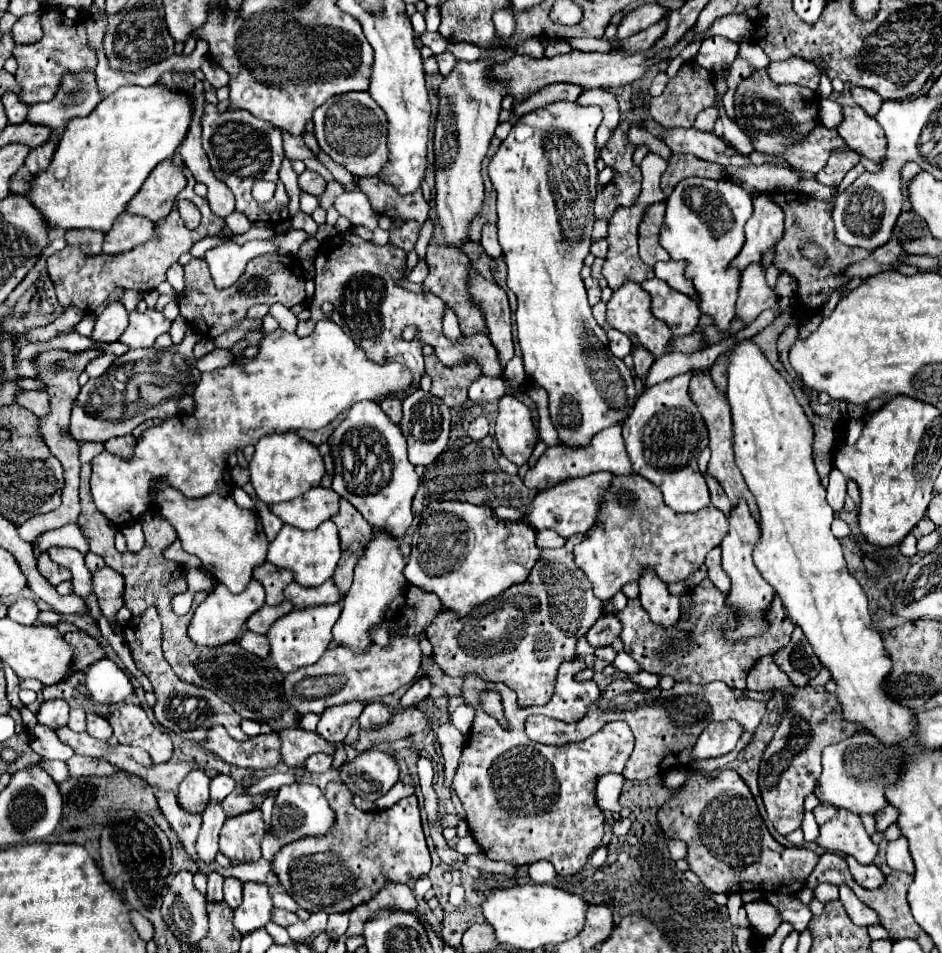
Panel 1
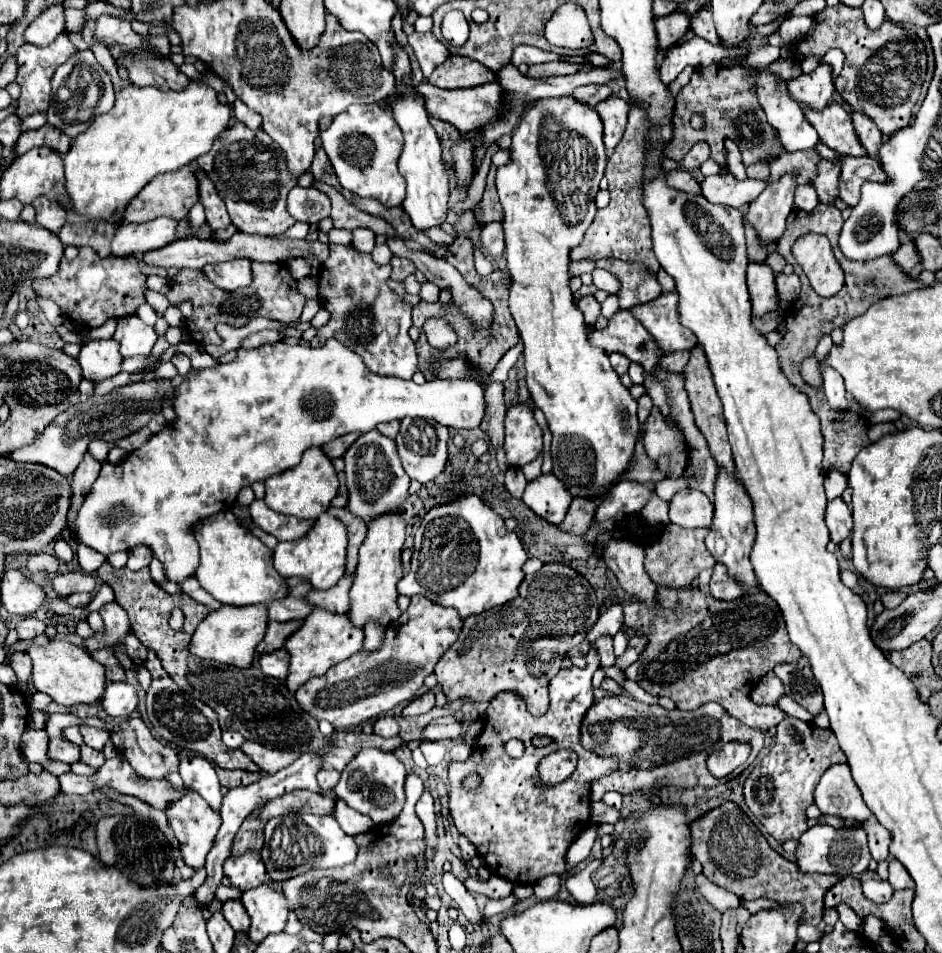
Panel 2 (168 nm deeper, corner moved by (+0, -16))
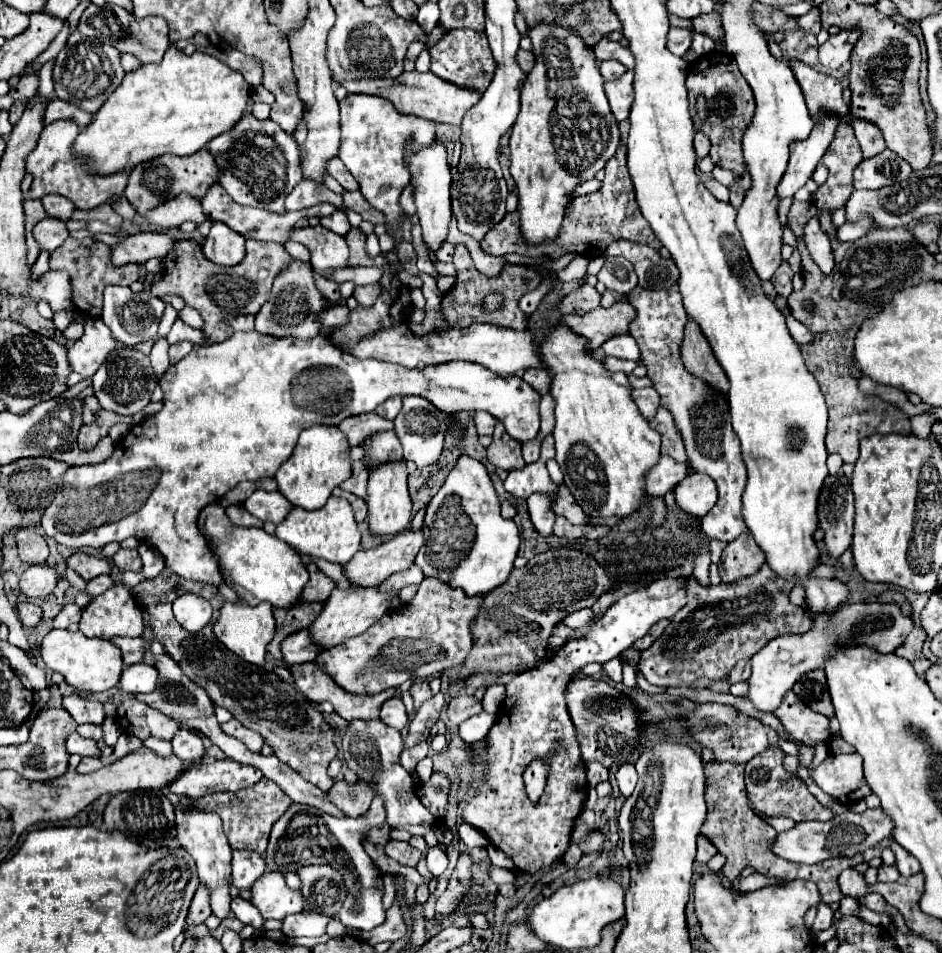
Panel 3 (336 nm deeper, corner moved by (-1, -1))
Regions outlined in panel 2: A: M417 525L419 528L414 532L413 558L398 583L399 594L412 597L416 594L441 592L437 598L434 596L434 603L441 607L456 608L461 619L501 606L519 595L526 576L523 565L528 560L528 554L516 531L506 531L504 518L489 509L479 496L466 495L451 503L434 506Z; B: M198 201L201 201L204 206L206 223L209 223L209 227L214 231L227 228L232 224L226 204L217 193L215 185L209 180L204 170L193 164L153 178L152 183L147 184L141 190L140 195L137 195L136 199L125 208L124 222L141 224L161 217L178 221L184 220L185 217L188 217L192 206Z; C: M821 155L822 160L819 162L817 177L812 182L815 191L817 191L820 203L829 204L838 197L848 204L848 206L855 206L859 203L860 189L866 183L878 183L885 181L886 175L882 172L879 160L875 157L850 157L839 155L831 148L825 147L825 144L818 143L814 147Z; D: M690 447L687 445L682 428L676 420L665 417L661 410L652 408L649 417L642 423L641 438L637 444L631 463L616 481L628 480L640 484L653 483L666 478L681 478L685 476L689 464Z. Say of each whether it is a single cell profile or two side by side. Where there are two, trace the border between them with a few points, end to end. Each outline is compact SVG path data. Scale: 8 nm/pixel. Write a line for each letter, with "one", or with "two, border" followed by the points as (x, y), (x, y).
A: one
B: two, border (195, 167), (193, 172), (197, 180), (199, 200)
C: two, border (822, 159), (826, 158), (830, 161), (836, 161), (840, 166), (837, 180), (838, 196)
D: two, border (640, 441), (645, 455), (666, 477)

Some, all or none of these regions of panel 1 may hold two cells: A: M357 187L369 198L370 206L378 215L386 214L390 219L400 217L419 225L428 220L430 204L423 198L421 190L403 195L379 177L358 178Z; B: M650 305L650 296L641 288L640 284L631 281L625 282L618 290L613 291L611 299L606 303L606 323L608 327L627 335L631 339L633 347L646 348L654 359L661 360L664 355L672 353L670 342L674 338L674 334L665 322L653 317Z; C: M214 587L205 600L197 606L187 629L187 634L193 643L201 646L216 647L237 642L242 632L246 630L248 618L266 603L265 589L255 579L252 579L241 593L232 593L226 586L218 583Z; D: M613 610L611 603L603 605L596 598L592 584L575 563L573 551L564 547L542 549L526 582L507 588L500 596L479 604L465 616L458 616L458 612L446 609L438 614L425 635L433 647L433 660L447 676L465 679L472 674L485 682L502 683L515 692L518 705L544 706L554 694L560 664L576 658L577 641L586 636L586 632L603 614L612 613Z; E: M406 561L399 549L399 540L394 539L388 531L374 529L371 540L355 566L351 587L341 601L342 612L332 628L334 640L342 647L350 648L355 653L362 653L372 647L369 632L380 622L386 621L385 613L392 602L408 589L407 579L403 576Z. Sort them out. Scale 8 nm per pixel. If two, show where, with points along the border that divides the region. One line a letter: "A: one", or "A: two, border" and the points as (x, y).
A: one
B: one
C: one
D: one
E: one

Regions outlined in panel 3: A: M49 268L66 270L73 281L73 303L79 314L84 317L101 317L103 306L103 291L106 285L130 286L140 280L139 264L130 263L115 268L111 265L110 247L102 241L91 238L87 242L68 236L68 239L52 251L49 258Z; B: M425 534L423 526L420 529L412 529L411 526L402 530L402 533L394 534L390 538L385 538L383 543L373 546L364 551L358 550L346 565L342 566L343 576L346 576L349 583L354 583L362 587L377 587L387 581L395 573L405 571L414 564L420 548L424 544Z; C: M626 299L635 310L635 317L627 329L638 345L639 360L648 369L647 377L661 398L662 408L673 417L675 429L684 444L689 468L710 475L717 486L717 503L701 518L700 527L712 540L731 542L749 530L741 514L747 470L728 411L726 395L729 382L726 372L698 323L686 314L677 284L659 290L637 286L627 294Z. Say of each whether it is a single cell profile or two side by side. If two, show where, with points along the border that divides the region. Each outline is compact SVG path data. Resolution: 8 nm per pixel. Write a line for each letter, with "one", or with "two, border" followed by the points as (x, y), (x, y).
A: one
B: one
C: two, border (689, 316), (682, 331), (680, 358), (690, 372), (703, 378), (725, 395)

